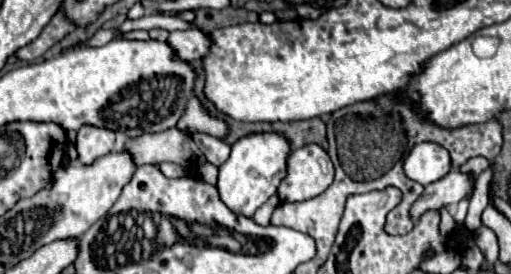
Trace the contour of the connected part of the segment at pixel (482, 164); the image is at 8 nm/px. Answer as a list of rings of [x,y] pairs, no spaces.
[[[478,156],[469,159],[464,165],[460,167],[460,171],[464,173],[472,173],[472,177],[476,179],[476,177],[478,177],[482,171],[487,169],[489,165],[490,163],[486,158]]]

